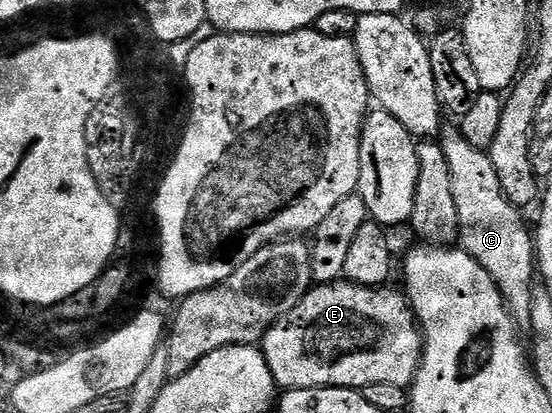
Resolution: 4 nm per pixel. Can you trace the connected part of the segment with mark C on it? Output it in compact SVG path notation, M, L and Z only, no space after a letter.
M447 125L441 131L440 141L448 169L452 176L452 196L456 200L456 213L460 216L458 236L460 249L468 252L488 276L500 288L500 296L510 309L515 323L526 324L530 321L532 300L536 289L536 238L522 219L523 211L508 200L504 188L500 188L500 176L492 168L489 153L480 148L472 148L464 140L457 125Z

